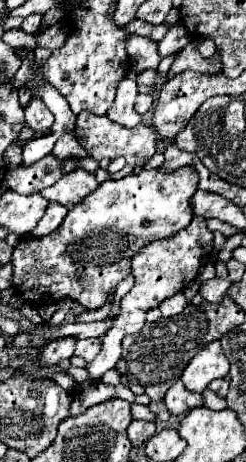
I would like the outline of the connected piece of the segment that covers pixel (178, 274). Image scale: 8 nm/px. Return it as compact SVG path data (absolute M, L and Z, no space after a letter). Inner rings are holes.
M194 217L190 221L190 227L178 231L178 235L172 235L172 239L156 239L154 243L148 243L134 255L132 259L132 273L134 273L134 287L126 293L126 297L120 301L120 313L116 323L108 329L108 333L102 335L102 349L94 361L86 365L86 371L92 381L98 381L108 369L114 367L114 363L120 359L122 349L120 343L126 335L138 333L144 327L144 313L152 307L158 307L164 299L176 295L184 289L188 281L196 279L198 267L204 263L206 253L212 247L212 231L206 227L206 221L202 217Z

